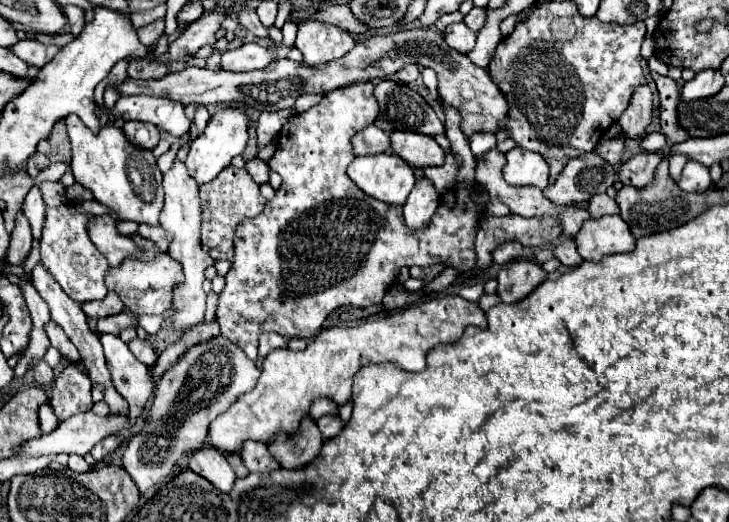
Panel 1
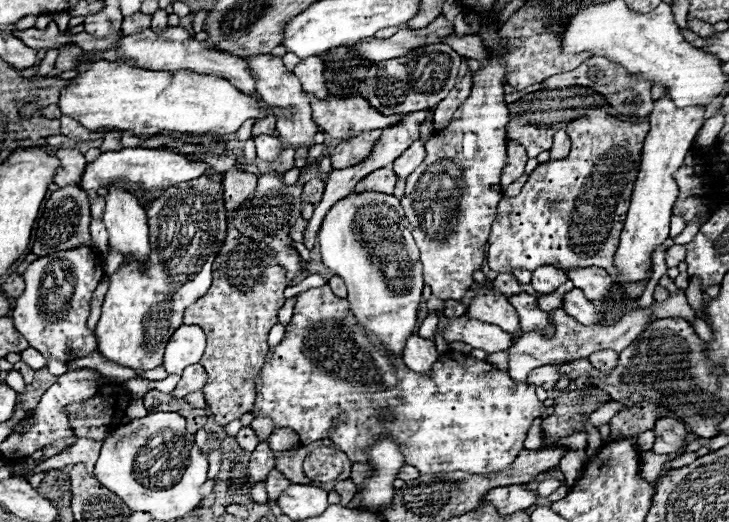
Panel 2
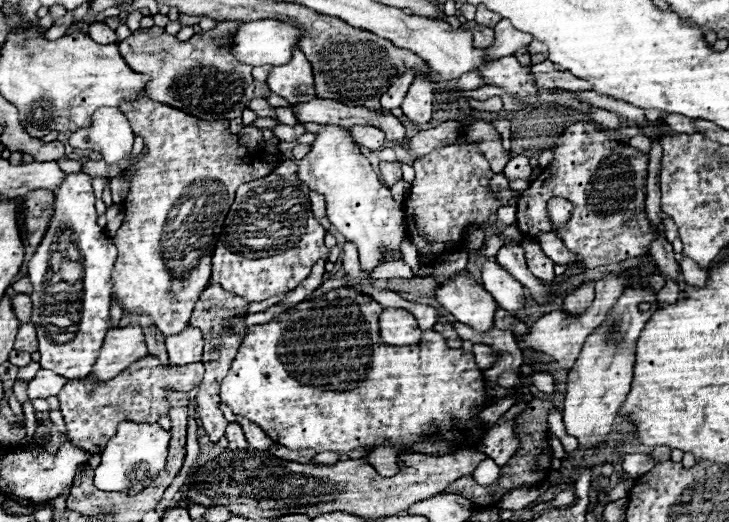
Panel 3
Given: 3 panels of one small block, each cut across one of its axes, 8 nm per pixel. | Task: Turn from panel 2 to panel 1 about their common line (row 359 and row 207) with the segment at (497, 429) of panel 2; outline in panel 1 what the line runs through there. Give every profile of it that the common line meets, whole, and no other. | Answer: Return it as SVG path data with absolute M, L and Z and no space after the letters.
M368 82L364 86L346 86L344 90L334 90L332 94L324 94L322 100L312 106L310 110L302 112L302 114L294 114L280 130L278 134L278 148L276 148L276 154L270 158L268 166L278 172L282 176L282 186L280 190L276 190L276 196L274 200L270 200L264 208L264 212L252 220L244 220L240 222L240 226L236 228L236 236L234 236L234 260L232 260L232 268L230 272L226 274L226 286L224 290L220 292L220 304L218 304L218 312L216 312L216 322L220 324L220 334L224 338L228 338L230 342L234 342L236 346L240 346L244 350L244 354L256 362L256 352L258 352L258 338L260 334L264 332L278 332L278 334L284 334L286 338L314 338L324 320L328 318L330 312L334 312L336 308L340 306L354 306L354 308L368 308L368 306L374 306L374 304L380 304L382 298L384 298L384 292L390 288L390 284L396 280L398 276L398 270L402 266L432 266L432 264L446 264L446 266L454 266L456 270L460 272L468 272L474 268L474 262L476 262L476 254L474 254L474 238L476 238L476 230L478 230L478 208L476 208L476 192L478 192L478 186L476 182L470 184L470 186L464 186L464 184L454 184L448 192L442 194L442 202L432 218L432 224L428 224L424 230L420 232L412 232L404 226L404 218L402 218L402 208L398 206L388 206L380 200L374 200L370 196L366 196L346 174L346 168L348 164L356 158L354 152L352 152L352 142L350 138L364 130L366 126L370 126L374 120L376 120L376 114L379 114L378 102L374 98L374 84Z

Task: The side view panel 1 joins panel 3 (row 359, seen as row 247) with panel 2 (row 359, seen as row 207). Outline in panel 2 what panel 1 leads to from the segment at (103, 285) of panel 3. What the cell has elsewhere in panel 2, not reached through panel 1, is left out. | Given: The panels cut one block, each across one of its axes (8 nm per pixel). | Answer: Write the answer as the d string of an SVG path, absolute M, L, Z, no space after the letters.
M80 246L68 252L54 252L32 262L26 272L26 290L14 302L12 320L16 330L30 342L32 348L46 358L70 362L84 358L96 350L96 336L86 328L90 314L90 298L98 282L104 276L102 260L98 252L88 246Z

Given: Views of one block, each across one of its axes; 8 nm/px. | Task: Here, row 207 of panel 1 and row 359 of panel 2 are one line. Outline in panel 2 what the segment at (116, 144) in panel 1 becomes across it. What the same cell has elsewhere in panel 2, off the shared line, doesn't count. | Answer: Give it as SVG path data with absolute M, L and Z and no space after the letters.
M226 152L220 156L190 154L188 158L210 164L210 172L188 184L172 186L164 196L146 204L152 244L148 270L140 272L136 262L126 260L124 266L110 276L102 316L94 330L98 340L96 352L132 370L158 368L158 346L168 344L168 338L182 326L184 310L208 292L212 284L212 262L224 242L226 208L222 182L210 182L210 176L214 172L226 172L226 164L230 170L236 164L236 156L234 152Z

